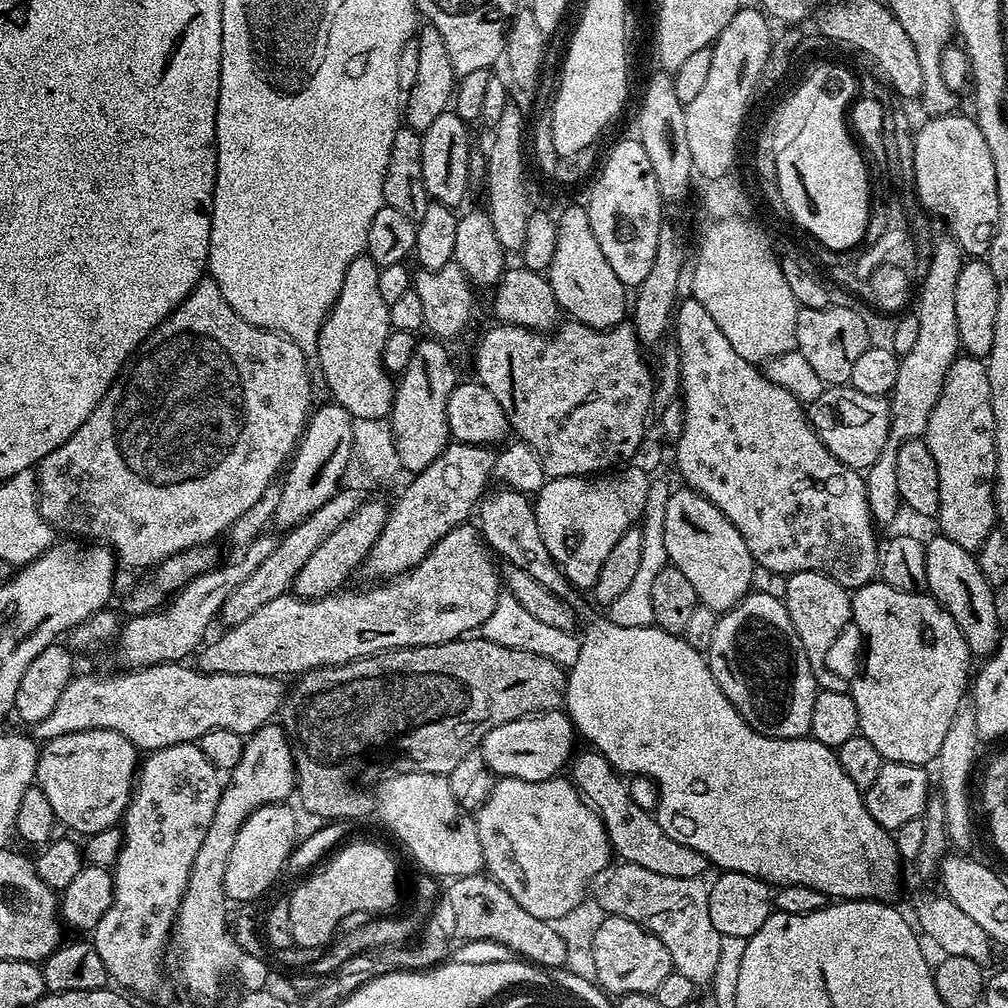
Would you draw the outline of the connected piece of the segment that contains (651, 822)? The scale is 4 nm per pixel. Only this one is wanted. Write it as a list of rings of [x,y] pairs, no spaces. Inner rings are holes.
[[[587,751],[575,753],[570,764],[570,779],[603,822],[613,853],[623,863],[643,866],[645,870],[654,870],[654,874],[691,880],[703,877],[703,872],[710,868],[708,859],[698,854],[698,850],[690,850],[690,846],[674,842],[674,838],[670,838],[662,830],[662,826],[658,826],[655,815],[636,804],[635,798],[624,785],[625,777],[613,768],[611,762],[598,751]]]

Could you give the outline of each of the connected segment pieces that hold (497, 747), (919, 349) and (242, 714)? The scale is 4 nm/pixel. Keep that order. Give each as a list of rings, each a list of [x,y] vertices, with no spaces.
[[[567,711],[537,712],[490,730],[478,751],[484,755],[490,770],[497,777],[513,776],[526,782],[542,782],[559,777],[563,768],[565,771],[574,756],[572,743],[575,740],[578,740],[578,733],[572,727]]]
[[[952,238],[937,239],[934,258],[923,269],[918,284],[918,295],[914,300],[918,339],[914,341],[910,354],[900,357],[898,378],[890,393],[892,421],[888,427],[888,441],[882,454],[878,454],[864,476],[870,514],[877,525],[894,523],[896,515],[902,512],[898,477],[894,475],[896,452],[906,441],[921,439],[927,432],[930,414],[934,414],[934,406],[938,406],[938,398],[944,389],[950,366],[962,352],[958,338],[958,314],[954,311],[954,289],[958,286],[961,263],[962,253],[956,241]]]
[[[173,662],[170,664],[152,664],[148,668],[137,668],[135,670],[120,670],[117,676],[80,676],[73,675],[72,681],[66,686],[66,690],[62,690],[62,698],[58,698],[58,702],[54,706],[54,711],[47,718],[42,718],[42,722],[31,725],[30,732],[37,741],[47,742],[58,738],[64,732],[81,732],[82,730],[114,730],[118,734],[122,734],[122,738],[126,738],[138,750],[145,753],[157,752],[160,748],[166,746],[174,746],[175,744],[191,744],[199,741],[202,734],[206,734],[206,730],[234,730],[234,734],[245,738],[258,731],[264,724],[269,723],[279,713],[281,706],[284,705],[286,695],[286,684],[283,679],[275,676],[263,676],[262,674],[218,674],[217,672],[201,672],[199,667],[192,666],[184,662]]]

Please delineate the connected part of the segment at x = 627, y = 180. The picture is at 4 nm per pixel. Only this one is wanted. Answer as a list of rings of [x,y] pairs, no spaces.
[[[639,139],[618,141],[609,150],[600,168],[600,177],[588,192],[586,207],[590,230],[594,230],[602,255],[625,289],[636,289],[652,269],[654,253],[658,251],[658,230],[666,220],[663,203],[658,178],[654,178],[654,166],[650,166],[650,158]]]

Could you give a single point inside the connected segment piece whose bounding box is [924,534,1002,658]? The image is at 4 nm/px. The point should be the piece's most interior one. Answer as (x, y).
(955, 580)

